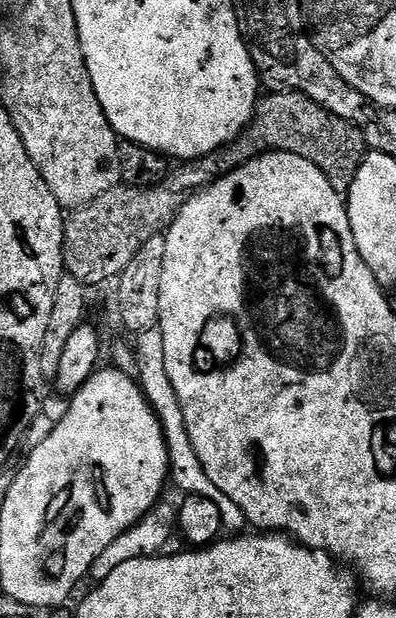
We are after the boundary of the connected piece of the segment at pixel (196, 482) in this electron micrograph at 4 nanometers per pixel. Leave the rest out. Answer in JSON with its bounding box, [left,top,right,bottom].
[134,329,248,531]

